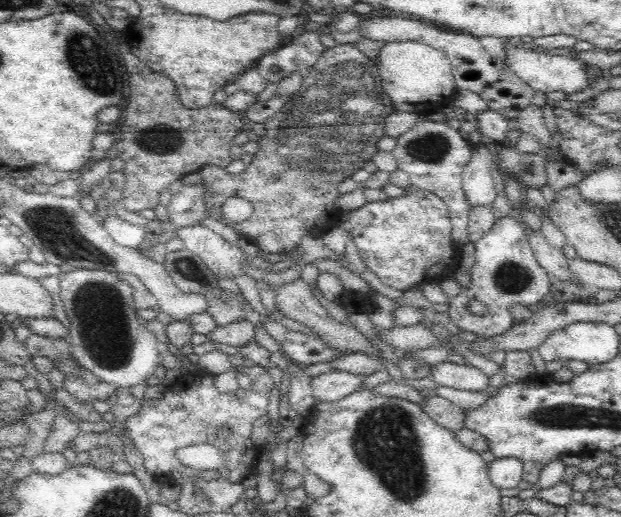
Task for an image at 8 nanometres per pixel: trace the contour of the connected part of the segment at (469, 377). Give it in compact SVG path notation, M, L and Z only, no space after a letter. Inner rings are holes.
M442 362L431 367L429 375L444 387L467 389L468 391L484 391L488 389L490 378L480 368L470 364Z

